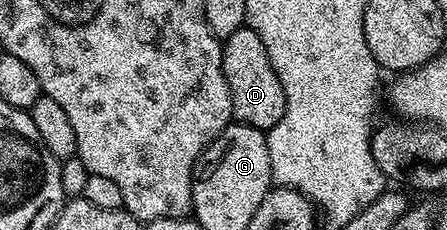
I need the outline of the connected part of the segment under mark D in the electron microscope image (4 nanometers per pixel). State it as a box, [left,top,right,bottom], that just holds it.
[222,26,286,130]

